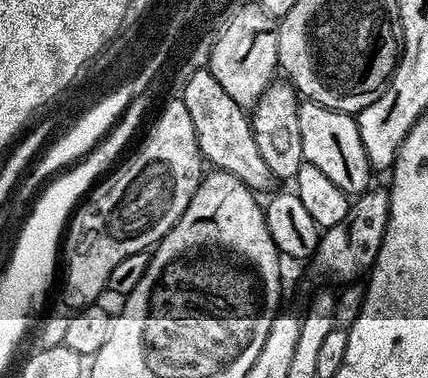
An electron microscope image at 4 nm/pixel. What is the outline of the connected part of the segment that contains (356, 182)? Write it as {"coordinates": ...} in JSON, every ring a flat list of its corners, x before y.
{"coordinates":[[304,100,299,105,298,125,302,134,304,161,326,172,326,176,334,184,338,184,338,188,342,188,344,194,365,194,373,185,374,168,366,156,366,148,362,148,362,136,358,132,355,117,331,110,317,102]]}

